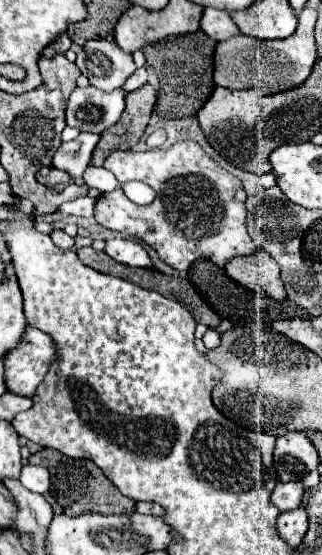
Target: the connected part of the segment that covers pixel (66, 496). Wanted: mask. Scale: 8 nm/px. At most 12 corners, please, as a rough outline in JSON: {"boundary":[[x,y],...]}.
{"boundary":[[52,448],[30,456],[50,472],[52,494],[68,516],[154,514],[134,502],[92,460]]}

